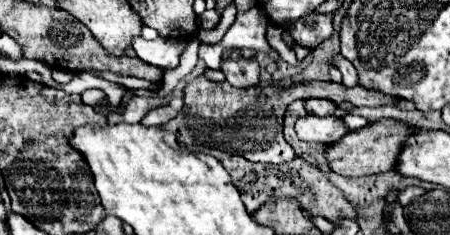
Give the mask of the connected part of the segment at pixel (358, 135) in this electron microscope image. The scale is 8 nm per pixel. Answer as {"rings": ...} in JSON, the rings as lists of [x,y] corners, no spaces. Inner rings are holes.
{"rings":[[[381,118],[377,122],[367,124],[365,128],[347,132],[347,136],[343,136],[341,140],[337,140],[329,146],[327,158],[331,162],[331,170],[341,176],[349,176],[349,178],[391,170],[391,168],[395,168],[395,164],[399,160],[405,140],[413,134],[415,134],[413,126],[409,126],[407,122],[401,122],[401,120],[393,120],[393,118]]]}

